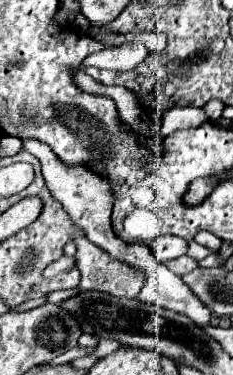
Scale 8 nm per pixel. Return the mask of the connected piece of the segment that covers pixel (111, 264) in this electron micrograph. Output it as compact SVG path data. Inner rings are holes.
M85 237L75 239L75 243L75 259L81 271L79 287L83 291L101 291L125 299L133 299L139 293L143 287L143 273L139 269L113 259Z

